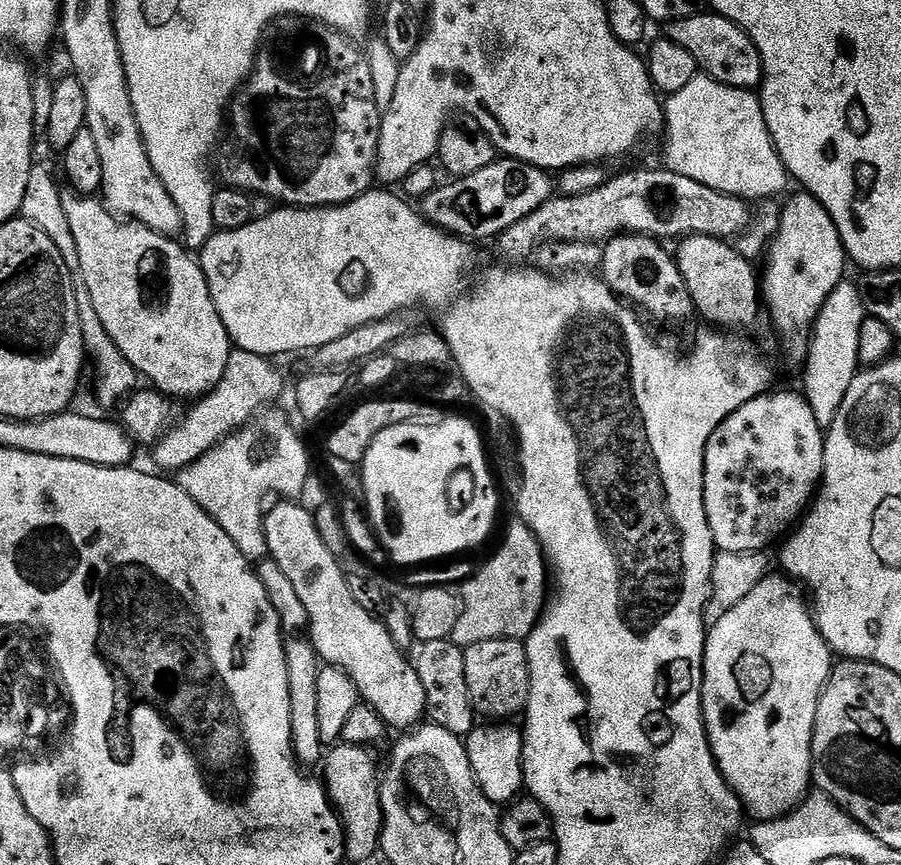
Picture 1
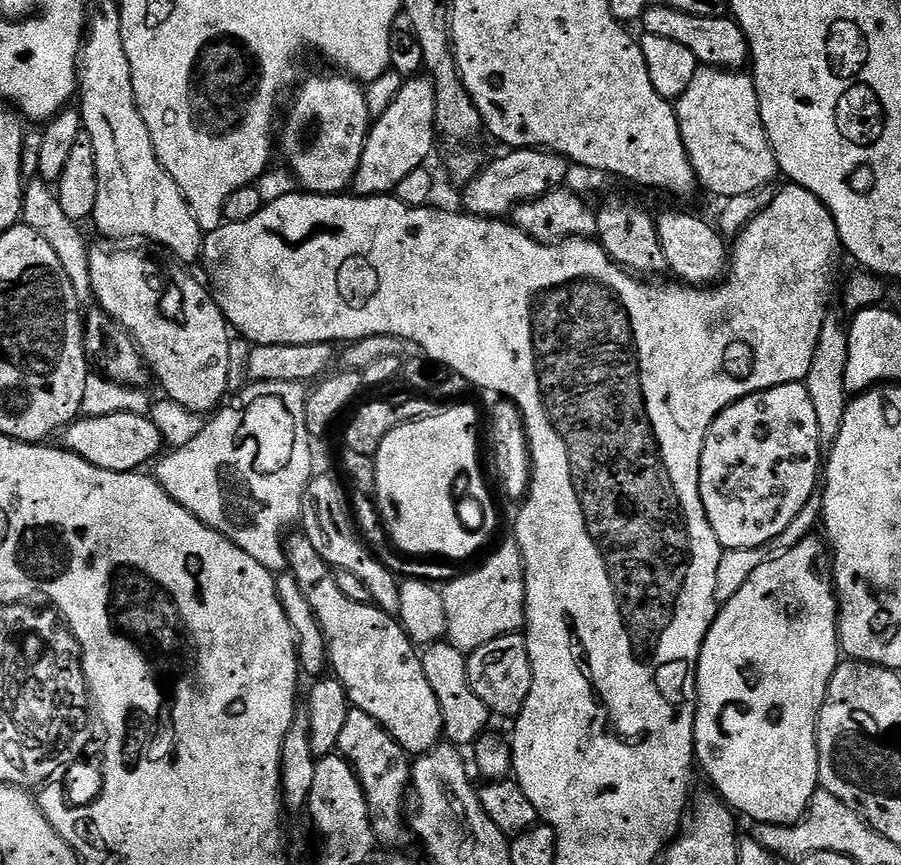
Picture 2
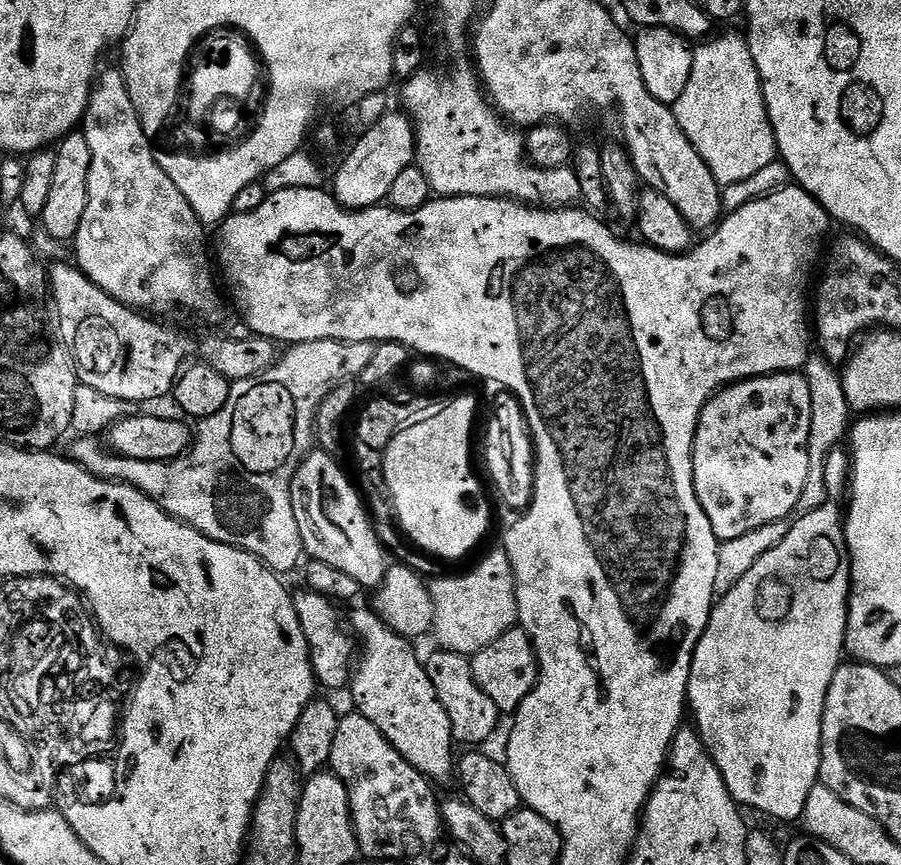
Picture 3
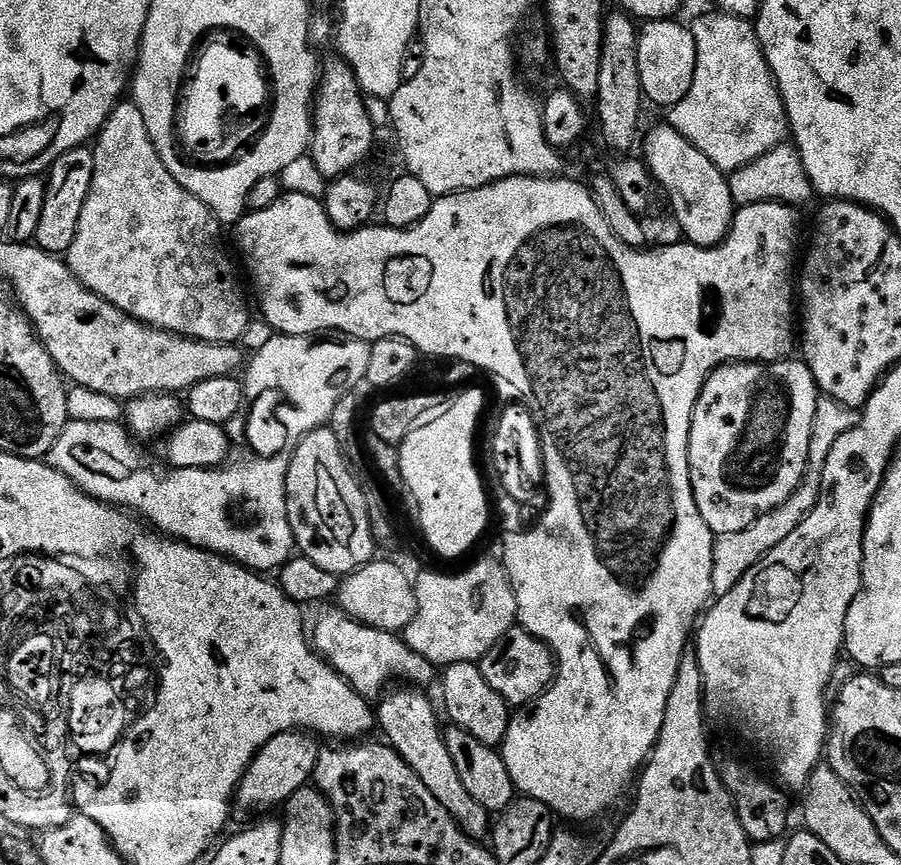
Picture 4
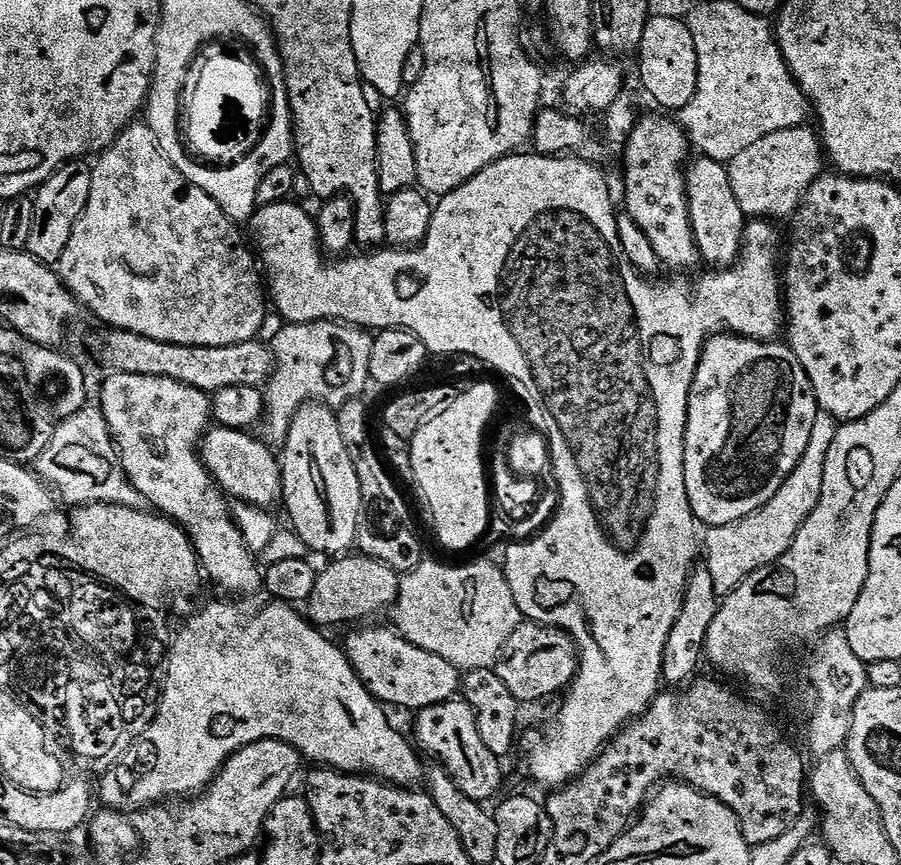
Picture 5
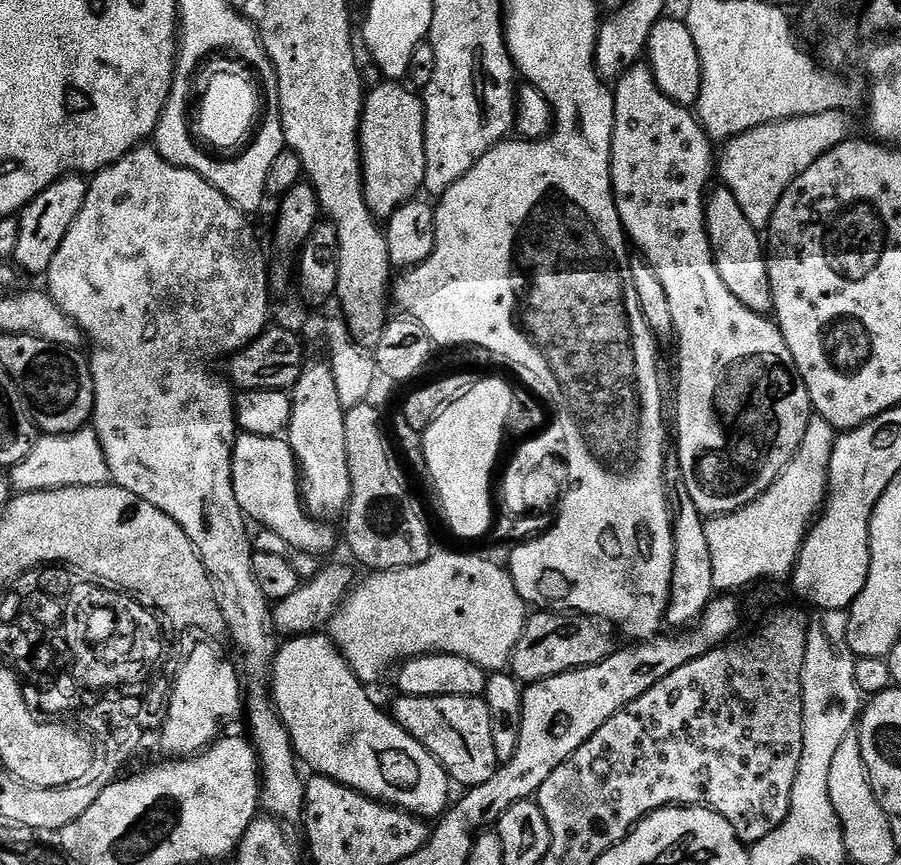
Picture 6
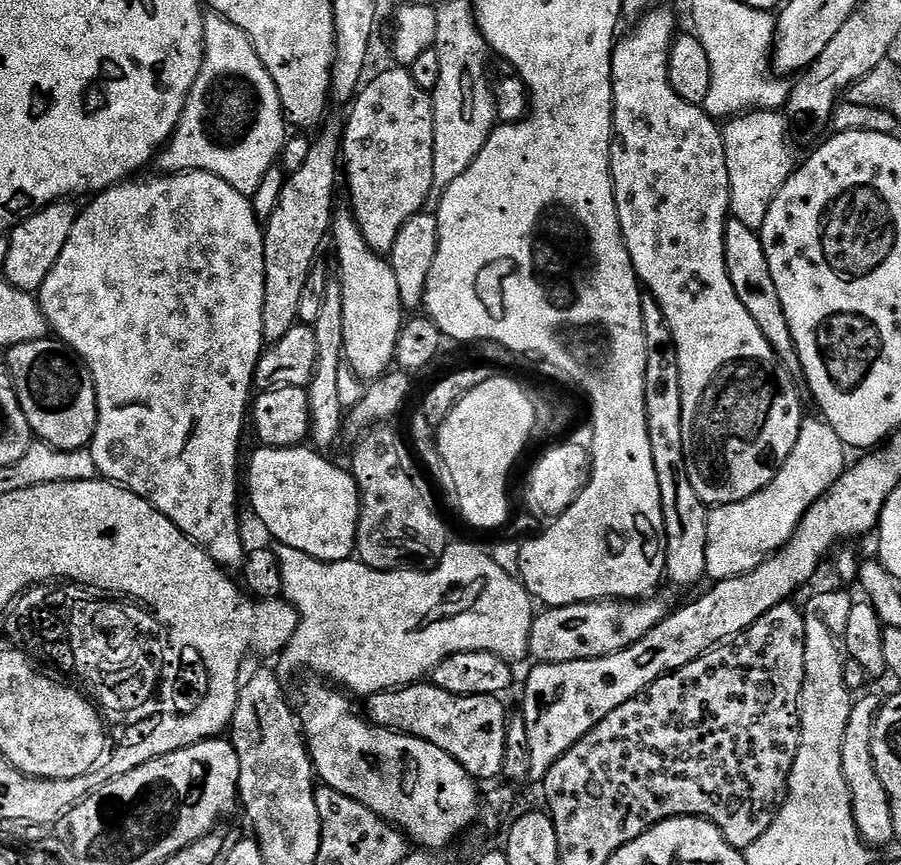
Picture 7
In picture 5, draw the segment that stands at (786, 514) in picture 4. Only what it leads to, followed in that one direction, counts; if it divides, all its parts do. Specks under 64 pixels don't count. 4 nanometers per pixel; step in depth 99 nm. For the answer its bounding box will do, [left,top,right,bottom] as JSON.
[702,411,838,598]

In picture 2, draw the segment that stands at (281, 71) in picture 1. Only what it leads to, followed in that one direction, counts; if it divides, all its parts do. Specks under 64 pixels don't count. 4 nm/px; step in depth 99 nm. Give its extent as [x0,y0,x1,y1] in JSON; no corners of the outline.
[278,75,370,196]

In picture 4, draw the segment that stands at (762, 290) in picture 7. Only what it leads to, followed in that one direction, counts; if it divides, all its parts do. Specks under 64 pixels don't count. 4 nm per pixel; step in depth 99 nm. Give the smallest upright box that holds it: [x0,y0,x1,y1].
[642,122,738,248]

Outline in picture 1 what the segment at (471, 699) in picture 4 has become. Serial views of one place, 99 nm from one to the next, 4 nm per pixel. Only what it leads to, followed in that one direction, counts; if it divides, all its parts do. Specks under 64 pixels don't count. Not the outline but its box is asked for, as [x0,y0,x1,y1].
[414,638,478,736]

